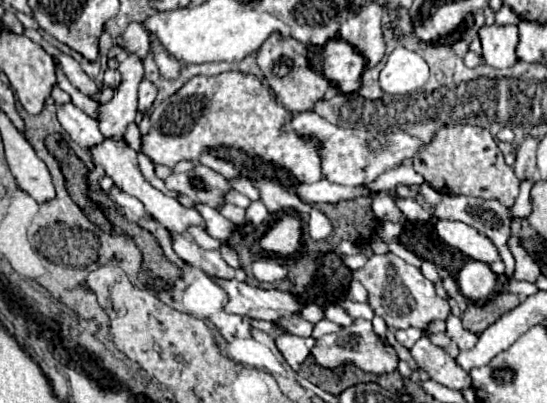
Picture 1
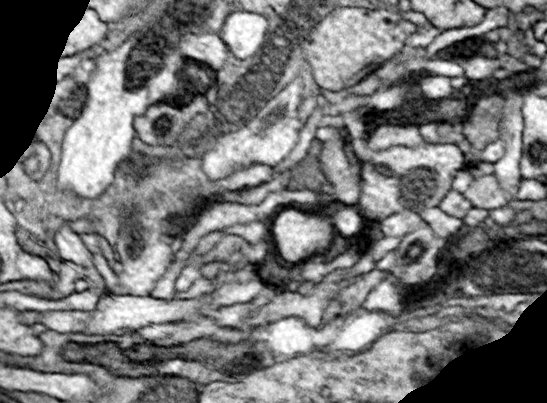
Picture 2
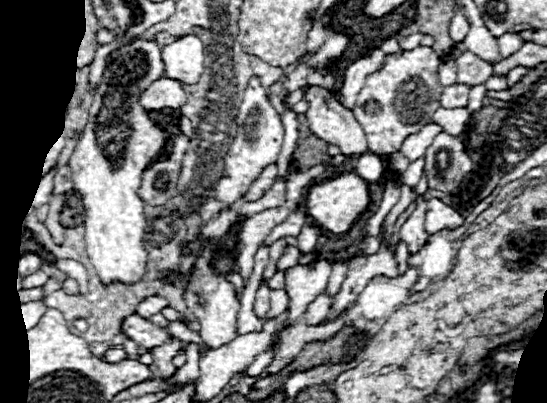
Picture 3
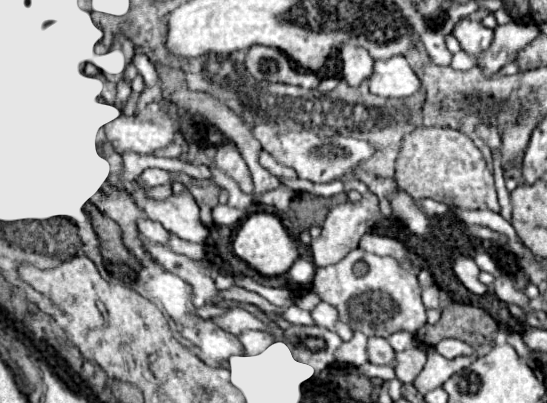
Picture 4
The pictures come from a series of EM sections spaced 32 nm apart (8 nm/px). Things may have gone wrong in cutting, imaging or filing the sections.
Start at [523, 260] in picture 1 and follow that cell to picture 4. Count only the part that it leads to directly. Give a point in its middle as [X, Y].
[505, 292]

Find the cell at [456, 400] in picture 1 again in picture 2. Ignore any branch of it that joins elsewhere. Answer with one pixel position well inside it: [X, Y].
[504, 215]

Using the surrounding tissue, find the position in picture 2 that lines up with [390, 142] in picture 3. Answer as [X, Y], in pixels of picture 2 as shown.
[378, 210]

